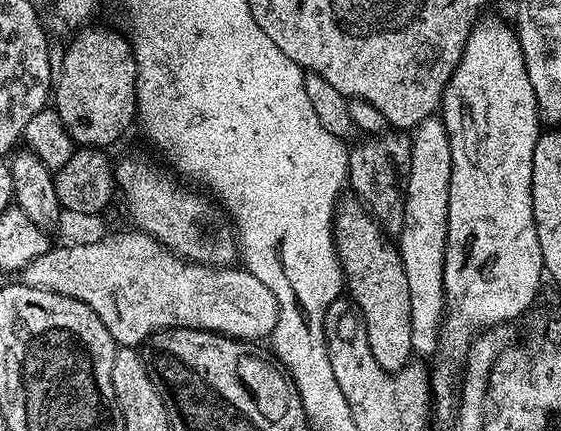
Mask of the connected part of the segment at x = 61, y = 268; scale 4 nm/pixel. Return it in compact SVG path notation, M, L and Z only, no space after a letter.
M128 229L110 239L97 239L94 243L73 243L70 247L50 246L35 261L19 272L20 282L35 289L47 289L88 305L107 325L107 333L118 345L140 348L154 331L168 327L195 327L199 331L211 331L238 341L249 339L268 340L279 321L281 306L275 293L259 281L247 269L237 265L209 267L206 263L191 263L169 251L158 239L152 239L142 231Z

